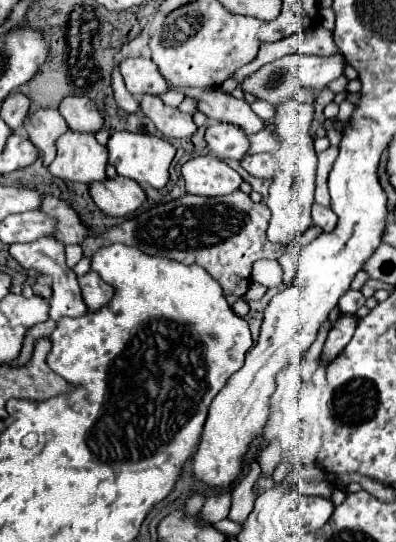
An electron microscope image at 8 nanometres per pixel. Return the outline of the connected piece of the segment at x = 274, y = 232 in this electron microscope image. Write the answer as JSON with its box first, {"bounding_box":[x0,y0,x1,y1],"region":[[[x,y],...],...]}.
{"bounding_box":[268,90,318,248],"region":[[[304,90],[302,102],[296,98],[290,98],[290,102],[284,102],[282,106],[276,106],[278,118],[274,118],[272,126],[280,140],[278,150],[278,172],[272,178],[270,184],[270,196],[268,196],[268,208],[272,212],[270,226],[268,226],[268,240],[274,244],[282,244],[284,248],[292,248],[300,244],[300,238],[310,228],[310,206],[314,202],[314,180],[316,180],[316,152],[312,148],[310,138],[310,122],[312,122],[312,104],[318,92]]]}

